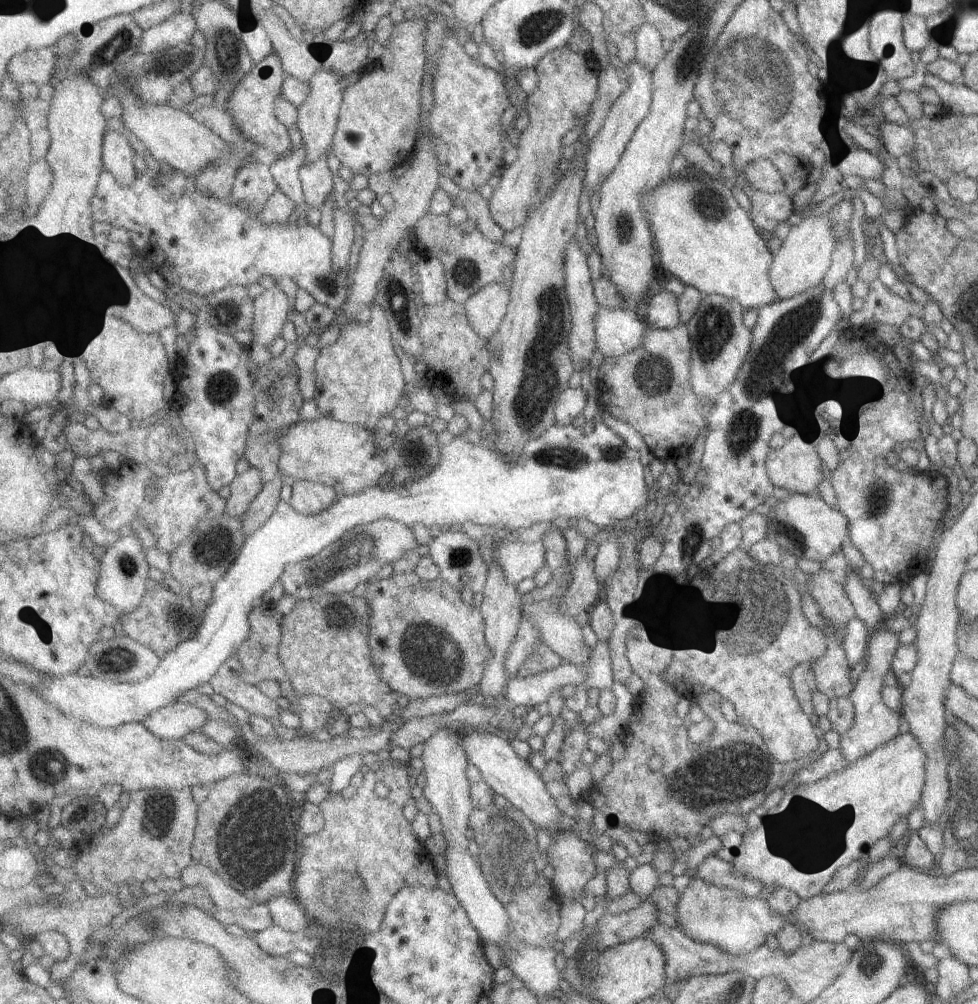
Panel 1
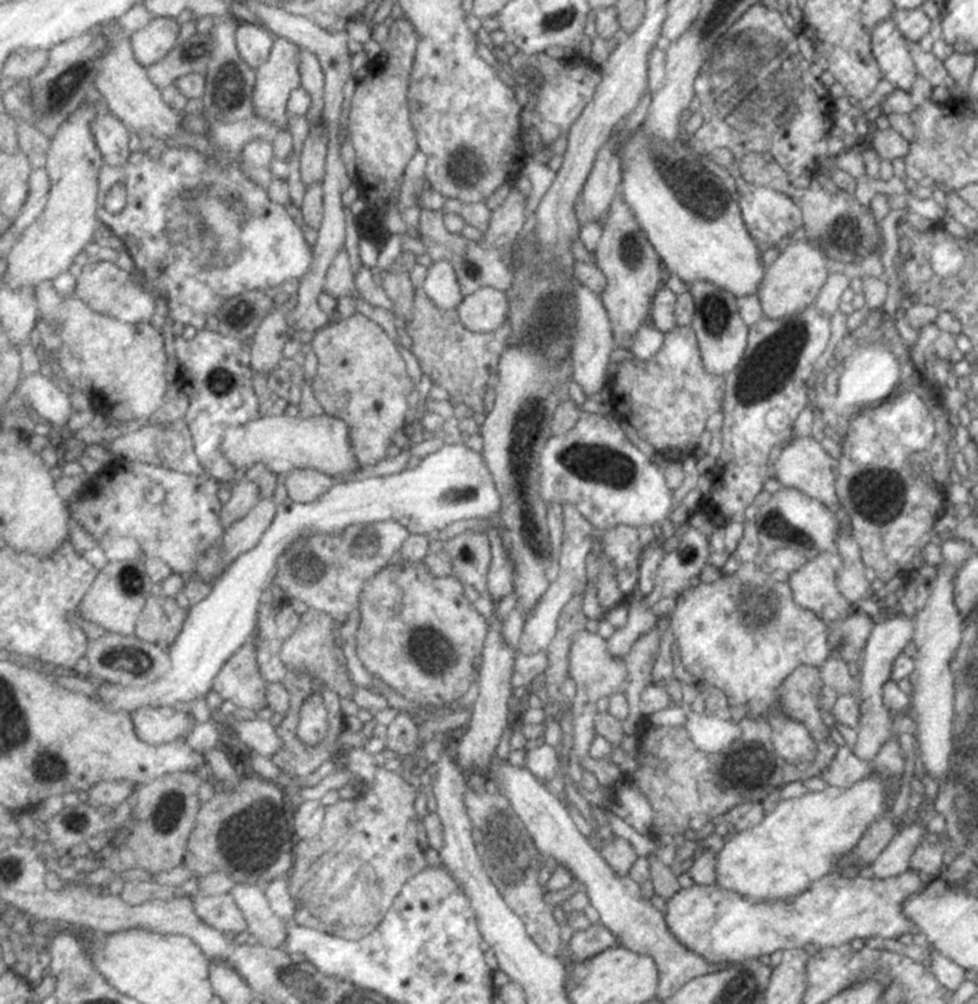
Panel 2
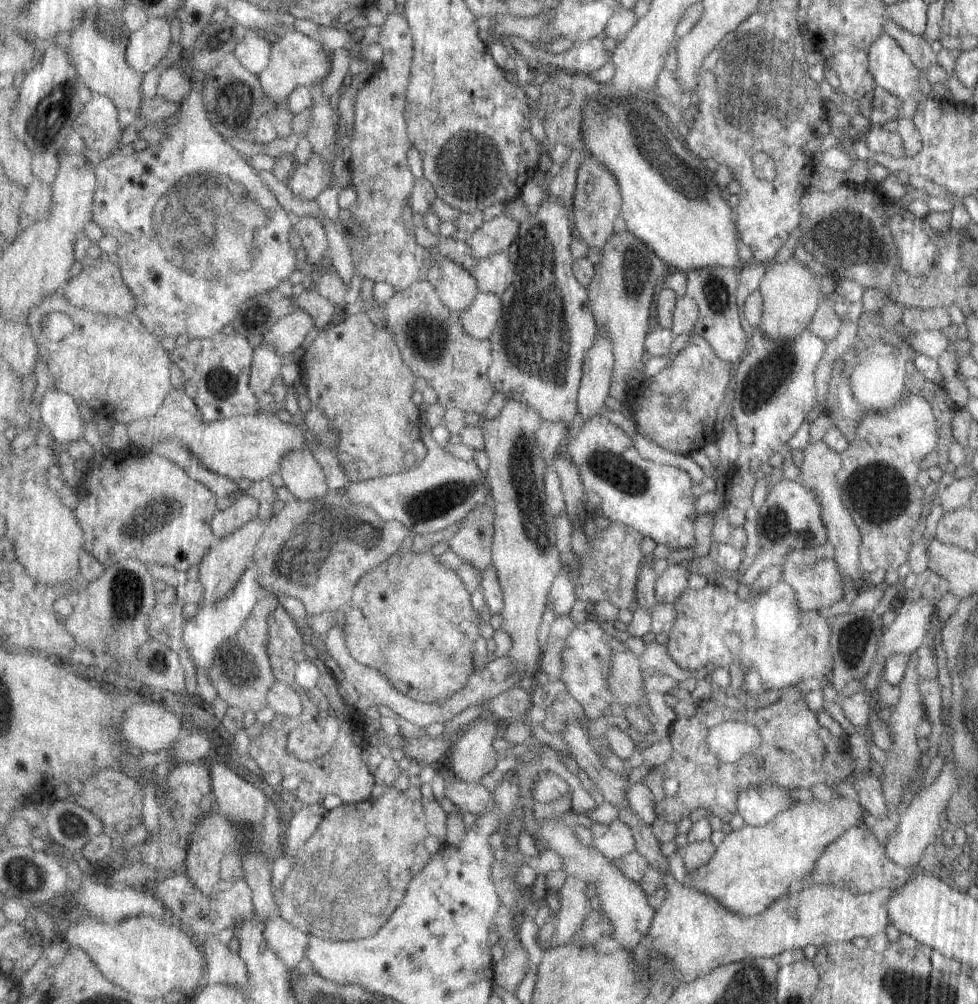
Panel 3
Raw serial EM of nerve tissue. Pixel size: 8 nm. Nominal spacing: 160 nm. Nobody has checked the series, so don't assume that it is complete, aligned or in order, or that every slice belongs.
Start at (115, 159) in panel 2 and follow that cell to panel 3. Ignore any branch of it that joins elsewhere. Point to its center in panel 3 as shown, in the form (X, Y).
(98, 124)

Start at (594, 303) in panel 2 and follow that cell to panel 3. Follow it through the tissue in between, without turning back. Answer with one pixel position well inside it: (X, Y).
(599, 368)

